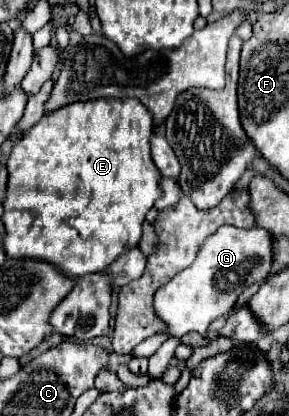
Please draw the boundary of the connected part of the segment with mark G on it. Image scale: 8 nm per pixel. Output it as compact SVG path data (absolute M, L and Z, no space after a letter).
M221 226L199 250L195 262L187 266L183 272L179 272L171 282L161 286L155 292L155 312L157 316L167 324L167 332L175 338L181 338L187 332L199 332L207 334L207 326L217 318L225 316L231 306L235 304L237 296L245 290L245 286L251 284L261 284L265 278L269 278L273 266L273 238L269 230L261 230L259 226L255 228L233 228L233 226Z

